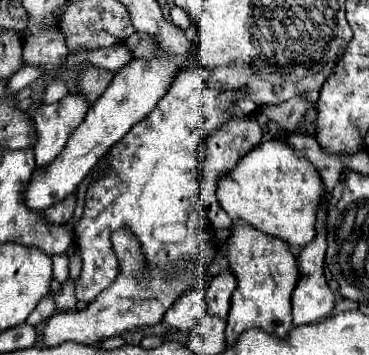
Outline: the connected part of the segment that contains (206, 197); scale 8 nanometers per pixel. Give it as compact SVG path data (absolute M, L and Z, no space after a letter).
M254 116L248 118L240 118L240 120L230 120L226 122L220 130L216 130L206 142L208 142L208 158L206 164L202 168L202 182L200 182L200 200L204 204L204 210L208 212L208 218L212 222L212 226L230 226L232 220L230 216L218 206L218 198L216 198L216 188L220 178L224 178L232 168L236 168L236 164L240 162L240 158L246 156L246 152L254 150L260 142L262 142L262 128L256 122Z

